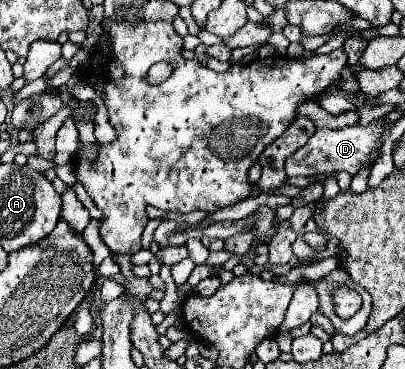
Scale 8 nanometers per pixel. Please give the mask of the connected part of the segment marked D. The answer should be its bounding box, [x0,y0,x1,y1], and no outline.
[286,121,384,175]

